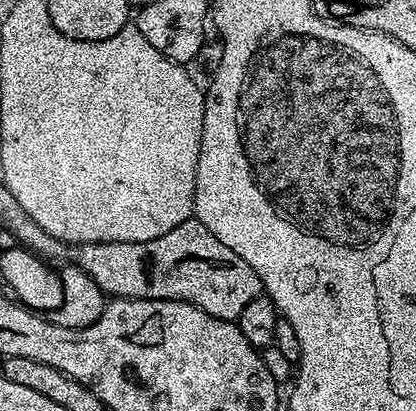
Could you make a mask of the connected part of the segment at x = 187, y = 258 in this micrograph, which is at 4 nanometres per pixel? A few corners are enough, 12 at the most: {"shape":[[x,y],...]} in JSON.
{"shape":[[195,217],[155,241],[79,243],[106,296],[237,321],[255,269]]}

